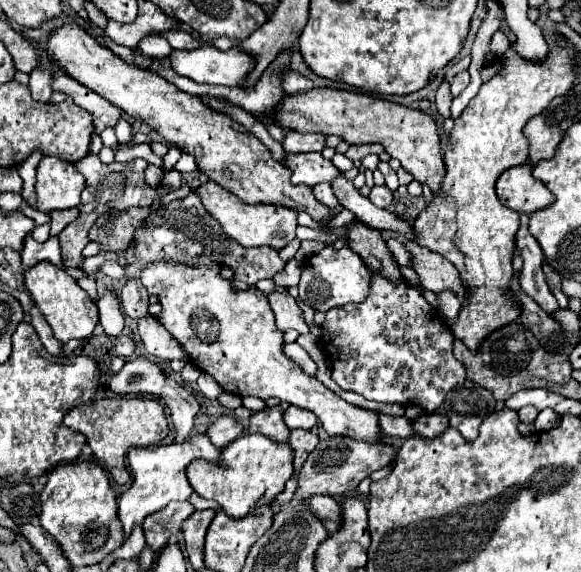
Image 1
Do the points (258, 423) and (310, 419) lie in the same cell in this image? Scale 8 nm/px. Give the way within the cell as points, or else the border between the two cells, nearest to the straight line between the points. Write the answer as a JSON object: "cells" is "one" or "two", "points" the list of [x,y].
{"cells":"two","points":[[290,406],[283,413],[285,425],[287,425],[287,427],[290,430]]}

